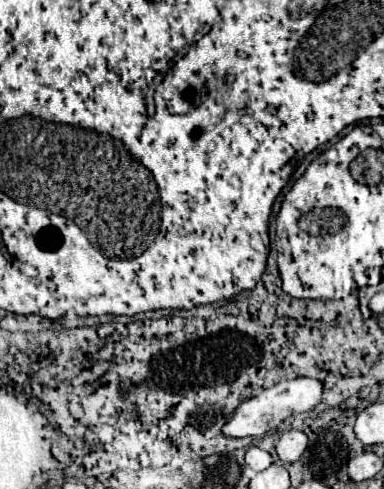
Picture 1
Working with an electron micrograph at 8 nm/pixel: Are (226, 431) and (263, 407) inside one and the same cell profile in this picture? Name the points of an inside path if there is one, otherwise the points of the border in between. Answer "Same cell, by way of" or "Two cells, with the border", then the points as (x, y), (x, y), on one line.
Same cell, by way of (256, 412)

